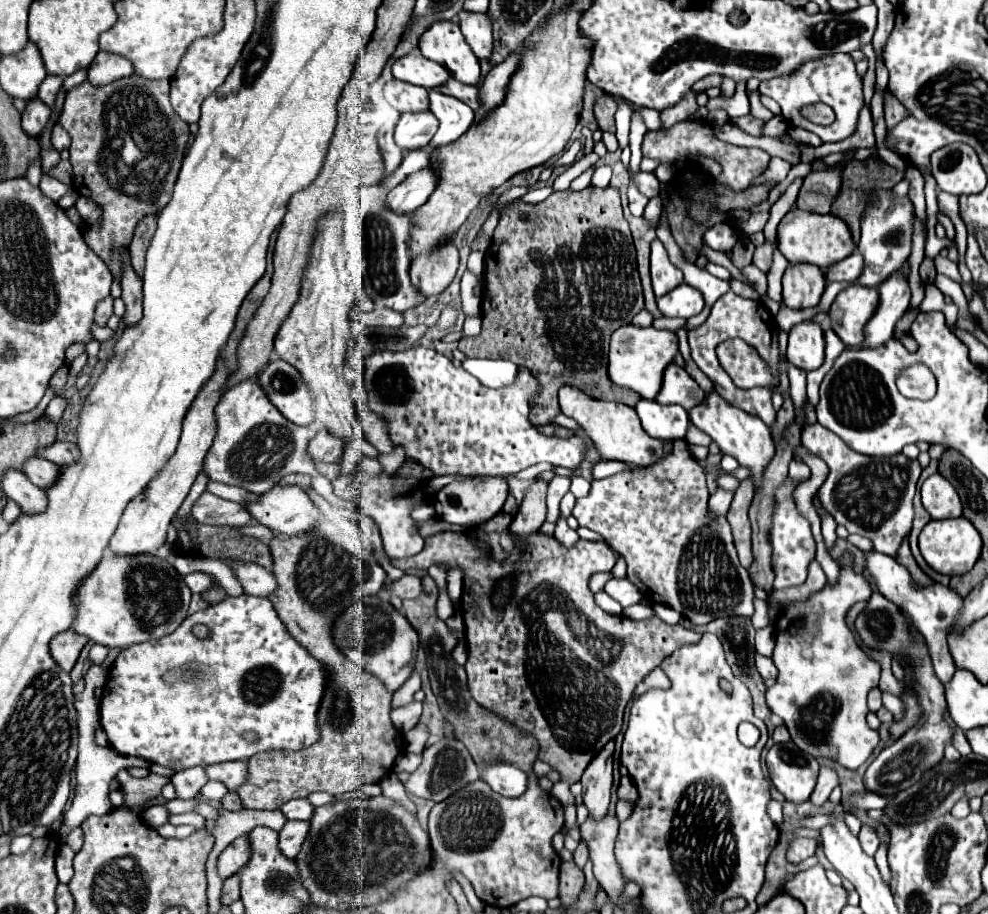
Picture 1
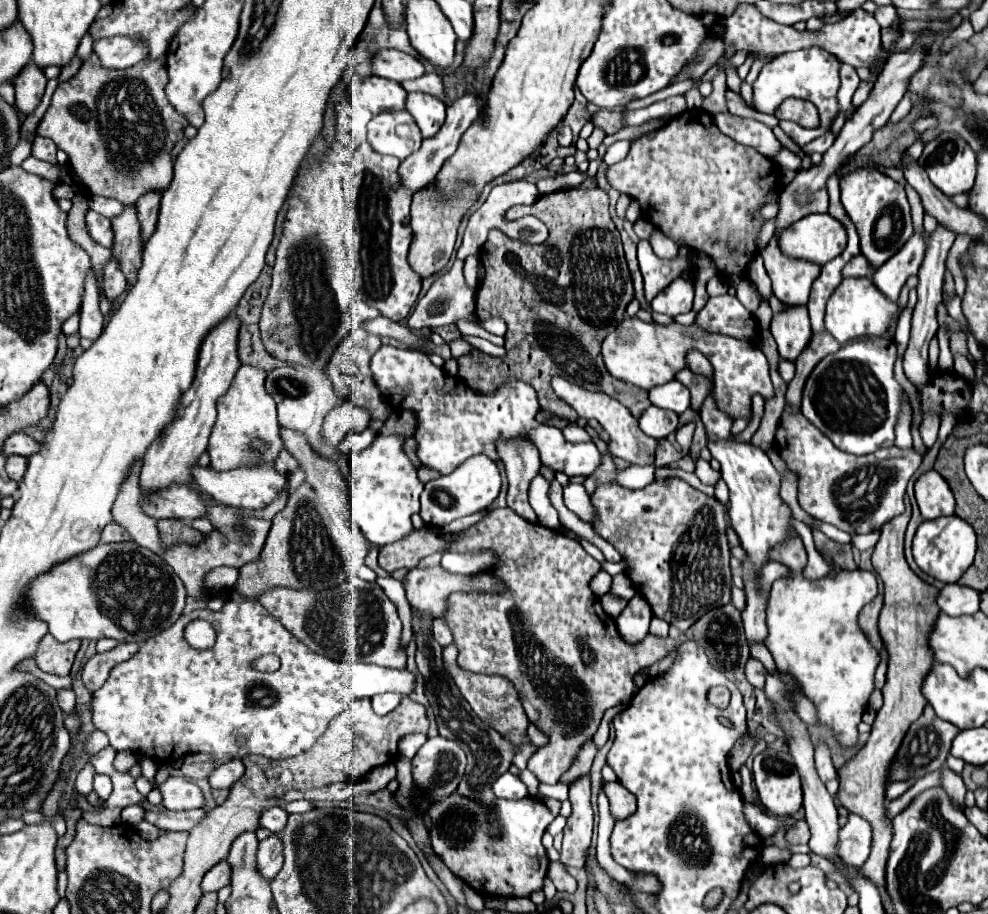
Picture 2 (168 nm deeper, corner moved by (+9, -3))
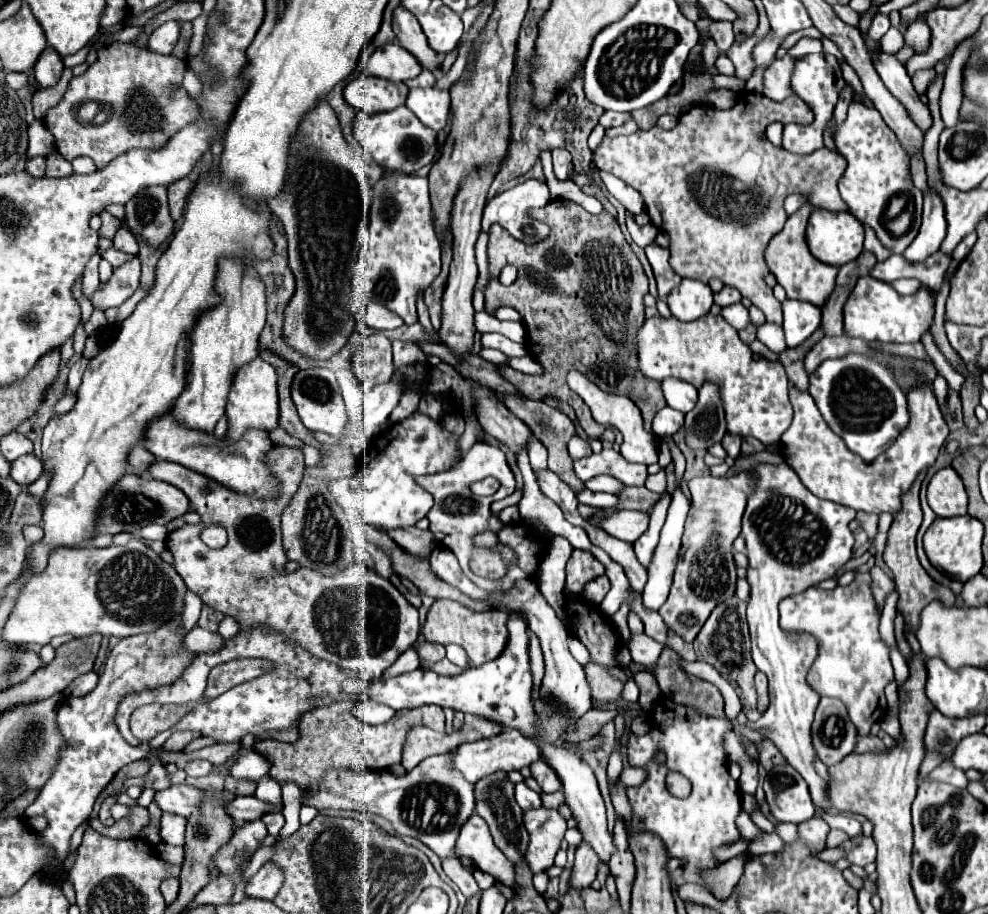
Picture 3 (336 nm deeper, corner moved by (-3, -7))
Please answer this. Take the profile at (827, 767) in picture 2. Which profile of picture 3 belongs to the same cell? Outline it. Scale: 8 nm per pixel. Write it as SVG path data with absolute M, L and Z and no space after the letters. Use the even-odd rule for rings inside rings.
M822 698L812 724L812 742L818 758L826 766L838 764L856 744L856 728L848 718L844 704L836 698Z

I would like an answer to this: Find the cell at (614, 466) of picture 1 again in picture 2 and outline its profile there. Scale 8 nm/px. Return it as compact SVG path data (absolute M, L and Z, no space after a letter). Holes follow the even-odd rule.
M630 466L618 472L618 484L628 490L640 490L654 482L656 466Z

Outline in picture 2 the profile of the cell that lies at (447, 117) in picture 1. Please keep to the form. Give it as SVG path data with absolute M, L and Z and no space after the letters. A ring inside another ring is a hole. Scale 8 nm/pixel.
M408 92L406 96L406 112L414 118L424 138L434 136L440 130L440 124L444 124L446 106L440 98L424 92Z

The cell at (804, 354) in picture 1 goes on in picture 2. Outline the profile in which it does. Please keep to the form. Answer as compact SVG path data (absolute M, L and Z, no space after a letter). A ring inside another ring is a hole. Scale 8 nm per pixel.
M786 306L782 312L774 314L770 332L778 344L780 358L796 360L812 336L806 306Z

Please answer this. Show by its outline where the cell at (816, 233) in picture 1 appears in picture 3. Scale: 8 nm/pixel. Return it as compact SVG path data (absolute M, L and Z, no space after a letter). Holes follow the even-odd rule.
M814 210L806 228L806 244L812 256L818 258L820 262L830 266L844 266L860 256L862 244L864 244L864 228L862 228L862 222L848 212Z

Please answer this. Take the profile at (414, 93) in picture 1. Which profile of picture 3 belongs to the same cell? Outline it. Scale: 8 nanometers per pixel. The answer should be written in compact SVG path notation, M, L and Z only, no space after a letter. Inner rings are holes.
M360 74L344 88L344 98L356 110L378 114L404 106L404 100L408 98L408 86L370 74Z

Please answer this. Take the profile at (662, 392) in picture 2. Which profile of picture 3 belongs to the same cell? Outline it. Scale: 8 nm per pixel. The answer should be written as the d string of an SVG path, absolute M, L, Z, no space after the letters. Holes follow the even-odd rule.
M666 378L662 382L662 392L664 392L668 406L684 414L690 412L698 402L698 390L692 384L678 380L678 378Z

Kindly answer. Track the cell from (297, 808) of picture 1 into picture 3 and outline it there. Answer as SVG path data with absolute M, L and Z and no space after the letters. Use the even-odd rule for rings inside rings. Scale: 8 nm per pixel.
M268 812L268 816L264 816L262 820L264 820L266 828L268 828L268 834L272 834L272 836L278 836L278 832L280 832L282 826L284 826L284 816L282 816L282 812Z

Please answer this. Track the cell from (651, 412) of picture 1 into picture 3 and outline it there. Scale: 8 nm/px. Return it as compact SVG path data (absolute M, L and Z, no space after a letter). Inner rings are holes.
M666 406L656 414L652 430L656 436L662 438L662 436L674 436L682 426L684 426L684 414Z

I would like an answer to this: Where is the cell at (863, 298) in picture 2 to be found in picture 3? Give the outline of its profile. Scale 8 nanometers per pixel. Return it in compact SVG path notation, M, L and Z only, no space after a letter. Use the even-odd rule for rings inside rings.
M862 276L844 304L844 332L866 342L918 342L930 328L934 316L934 296L920 288L914 296L900 296L890 284L872 276Z

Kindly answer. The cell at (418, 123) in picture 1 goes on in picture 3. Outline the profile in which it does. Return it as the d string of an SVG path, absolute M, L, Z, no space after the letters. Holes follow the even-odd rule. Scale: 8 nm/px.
M400 106L390 112L372 114L372 116L358 112L354 122L354 136L360 142L360 146L368 150L370 156L380 166L392 168L398 172L412 174L420 170L422 166L434 162L436 158L436 132L420 124L420 120L416 120L416 116L406 106Z

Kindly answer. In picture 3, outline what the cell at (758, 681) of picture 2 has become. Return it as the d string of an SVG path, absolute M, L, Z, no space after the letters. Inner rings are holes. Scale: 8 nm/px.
M756 672L756 690L758 690L758 702L760 702L760 712L766 710L768 706L768 680L762 672Z

